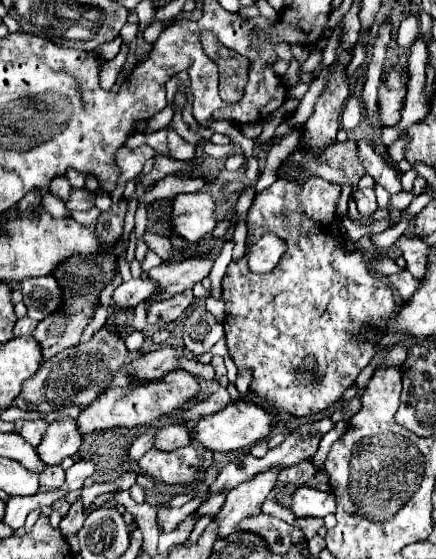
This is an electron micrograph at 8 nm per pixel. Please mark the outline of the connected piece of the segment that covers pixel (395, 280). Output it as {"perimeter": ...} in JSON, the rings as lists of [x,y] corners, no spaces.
{"perimeter":[[[400,272],[400,274],[392,274],[388,276],[388,282],[398,290],[398,294],[408,302],[410,296],[414,296],[414,292],[418,290],[420,280],[410,276],[410,272]]]}

